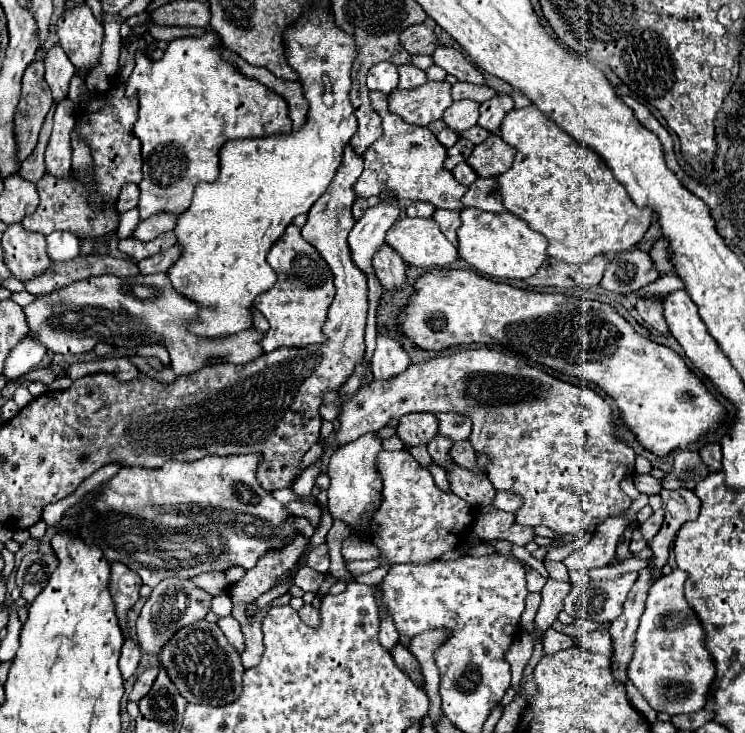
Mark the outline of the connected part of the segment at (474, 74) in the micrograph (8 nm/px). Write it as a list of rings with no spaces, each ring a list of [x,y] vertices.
[[[438,46],[436,52],[432,54],[434,64],[444,68],[448,74],[456,76],[460,82],[470,82],[470,84],[484,84],[484,76],[478,68],[474,68],[472,62],[468,62],[462,52],[454,48],[444,48]]]

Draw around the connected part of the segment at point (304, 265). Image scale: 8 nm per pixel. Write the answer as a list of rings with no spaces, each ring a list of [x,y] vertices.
[[[290,224],[284,236],[270,248],[268,264],[272,264],[272,270],[276,272],[278,280],[268,292],[260,294],[254,300],[254,306],[270,322],[270,330],[262,338],[264,352],[272,352],[282,346],[302,348],[310,344],[322,344],[322,326],[326,322],[326,314],[336,292],[332,284],[332,270],[326,260],[312,244],[302,238],[300,228]]]

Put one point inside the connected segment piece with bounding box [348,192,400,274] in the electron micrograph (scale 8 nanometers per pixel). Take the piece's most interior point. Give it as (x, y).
(368, 233)

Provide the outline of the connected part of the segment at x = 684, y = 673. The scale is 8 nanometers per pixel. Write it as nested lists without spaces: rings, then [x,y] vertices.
[[[676,568],[672,574],[662,576],[652,584],[628,668],[628,678],[648,704],[656,712],[666,712],[670,716],[702,710],[716,676],[712,656],[704,644],[706,632],[684,598],[684,582],[686,572]]]

